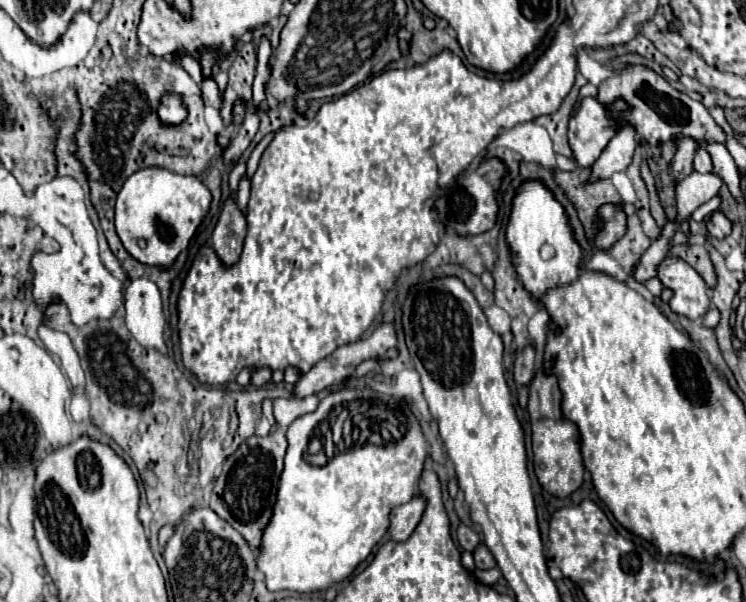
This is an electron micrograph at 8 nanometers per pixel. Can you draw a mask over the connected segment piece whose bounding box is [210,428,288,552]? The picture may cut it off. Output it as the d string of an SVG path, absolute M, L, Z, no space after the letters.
M280 428L272 430L268 438L248 438L232 456L226 458L222 474L218 476L210 496L210 508L232 528L236 528L244 536L248 546L252 546L256 552L260 552L262 534L268 526L268 520L272 518L272 508L276 504L276 492L280 472L284 468L286 446L286 432Z

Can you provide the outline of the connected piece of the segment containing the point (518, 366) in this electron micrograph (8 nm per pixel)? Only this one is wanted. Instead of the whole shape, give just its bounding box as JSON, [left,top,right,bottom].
[514,346,534,386]

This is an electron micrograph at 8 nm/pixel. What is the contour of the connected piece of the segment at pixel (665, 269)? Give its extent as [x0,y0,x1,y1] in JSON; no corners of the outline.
[658,256,710,318]

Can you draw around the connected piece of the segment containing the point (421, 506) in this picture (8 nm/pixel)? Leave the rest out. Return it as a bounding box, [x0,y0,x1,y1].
[388,496,426,542]

